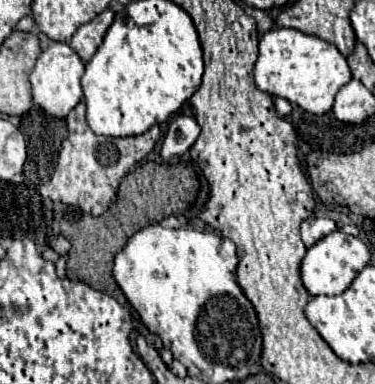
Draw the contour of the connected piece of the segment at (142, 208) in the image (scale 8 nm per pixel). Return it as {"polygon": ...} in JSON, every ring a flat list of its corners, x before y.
{"polygon":[[146,162,120,180,114,204,100,216,92,216,84,212,72,214,66,206,56,204,52,232,66,236,72,244,68,250,66,276,70,280,80,280,92,286,94,290,108,292,124,308,130,308,126,296,122,294,118,284,112,280,112,262,116,252,120,252,120,248,124,248,128,238,140,228,158,224,164,218,164,210,166,210,166,216,182,214,186,210,186,202,196,200,198,188,200,188,200,182,196,178,196,172,186,162,166,164,166,166,158,162]]}

